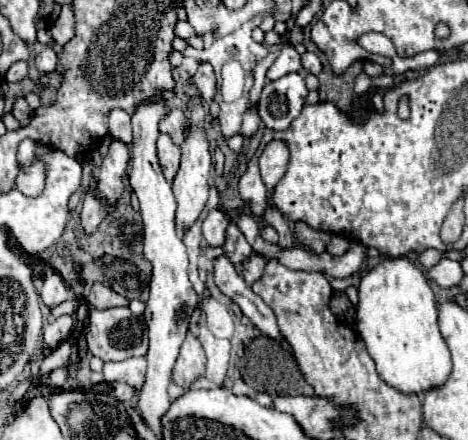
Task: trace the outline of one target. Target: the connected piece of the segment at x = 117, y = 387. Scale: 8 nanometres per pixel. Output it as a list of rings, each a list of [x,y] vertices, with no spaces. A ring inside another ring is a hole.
[[[114,382],[112,384],[112,388],[114,388],[114,396],[120,400],[120,402],[128,402],[132,396],[134,396],[134,388],[130,388],[128,384],[120,384],[120,382]]]

